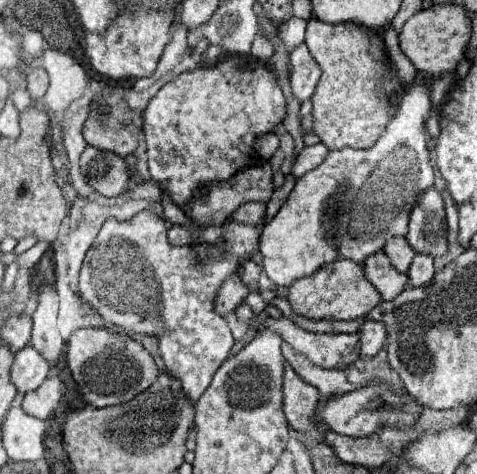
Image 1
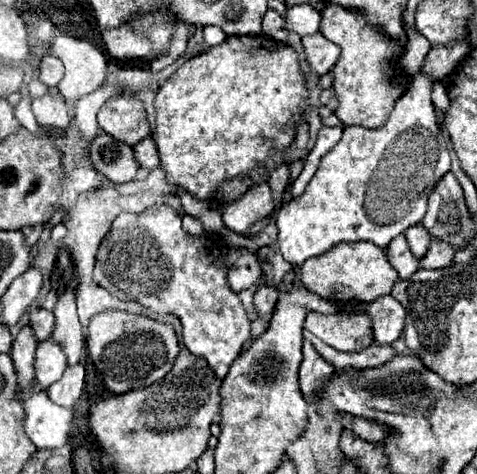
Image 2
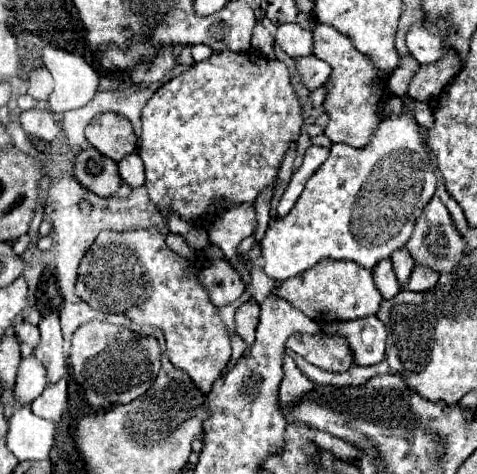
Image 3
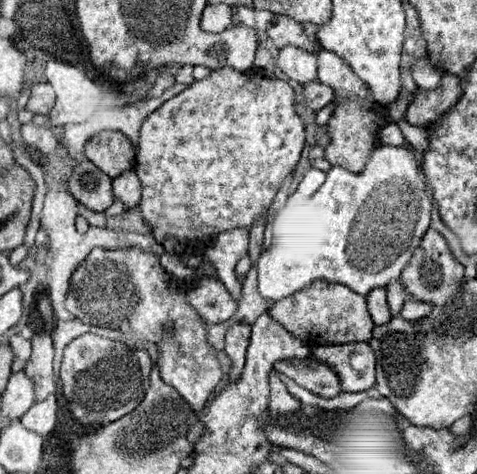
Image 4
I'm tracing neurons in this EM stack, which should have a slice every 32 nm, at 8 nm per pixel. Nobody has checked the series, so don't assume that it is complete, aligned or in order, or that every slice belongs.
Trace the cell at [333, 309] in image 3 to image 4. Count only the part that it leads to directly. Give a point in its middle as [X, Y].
[324, 312]

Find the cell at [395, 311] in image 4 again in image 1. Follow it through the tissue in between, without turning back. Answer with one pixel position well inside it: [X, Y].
[402, 256]

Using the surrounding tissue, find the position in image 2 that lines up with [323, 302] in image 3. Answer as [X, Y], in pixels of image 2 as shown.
[340, 283]

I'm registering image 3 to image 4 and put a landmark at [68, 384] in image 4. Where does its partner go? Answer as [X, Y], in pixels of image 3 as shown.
[79, 370]

